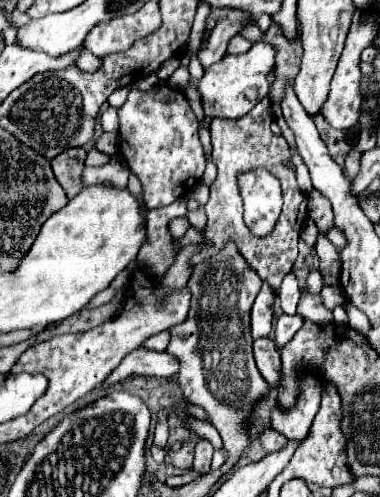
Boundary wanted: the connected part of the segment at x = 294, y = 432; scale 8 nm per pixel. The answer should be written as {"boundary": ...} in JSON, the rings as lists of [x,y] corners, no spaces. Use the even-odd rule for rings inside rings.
{"boundary":[[[300,376],[298,378],[300,394],[294,408],[282,412],[278,404],[272,408],[272,428],[292,440],[306,438],[306,432],[312,426],[312,420],[320,408],[320,382],[316,376]]]}

